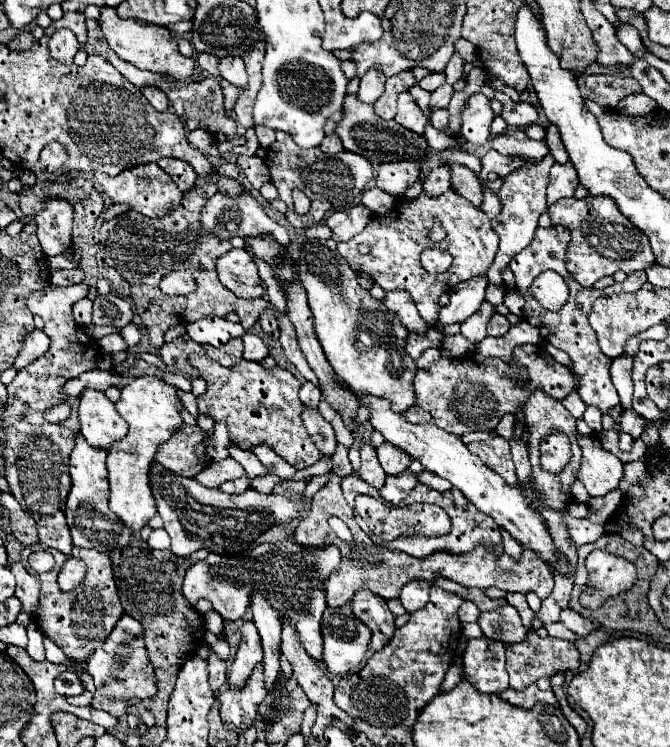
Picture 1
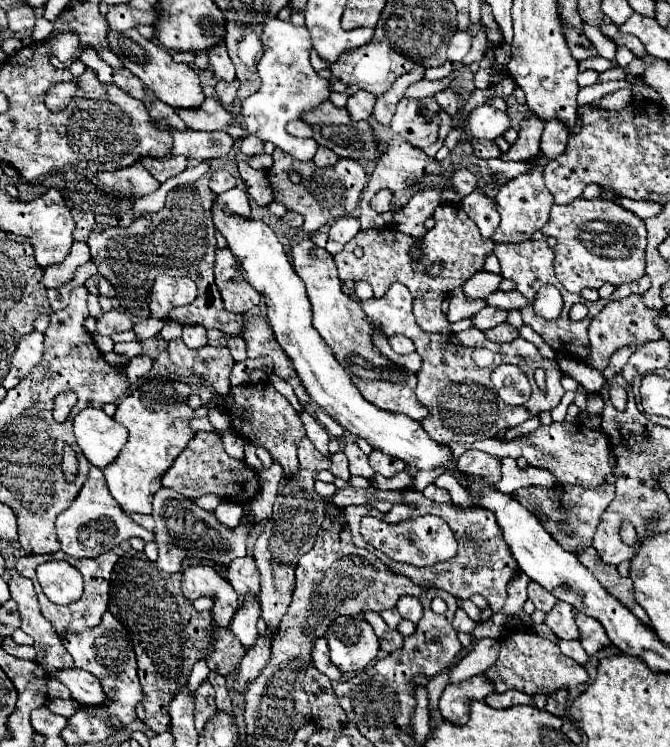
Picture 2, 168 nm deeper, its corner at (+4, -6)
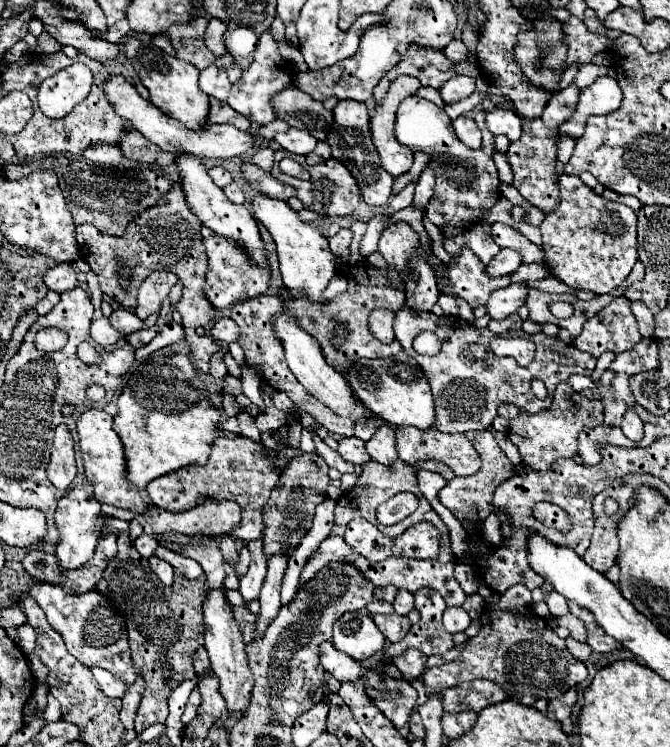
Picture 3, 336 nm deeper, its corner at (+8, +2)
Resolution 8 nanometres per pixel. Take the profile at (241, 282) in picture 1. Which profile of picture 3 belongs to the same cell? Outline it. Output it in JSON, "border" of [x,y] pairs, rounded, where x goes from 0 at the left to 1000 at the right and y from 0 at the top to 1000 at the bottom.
{"border":[[[316,313],[316,316],[304,319],[301,324],[304,324],[307,340],[310,340],[310,364],[307,364],[307,378],[304,378],[304,396],[313,402],[313,407],[322,415],[337,415],[337,412],[349,410],[352,404],[382,399],[400,388],[403,359],[391,359],[391,356],[379,353],[355,327],[337,321],[325,313]]]}

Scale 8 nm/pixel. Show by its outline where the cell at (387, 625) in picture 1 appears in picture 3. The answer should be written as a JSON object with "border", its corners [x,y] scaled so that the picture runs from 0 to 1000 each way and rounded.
{"border":[[[582,822],[582,825],[555,825],[561,838],[567,841],[567,846],[576,851],[579,859],[594,859],[606,851],[606,846],[612,843],[612,830],[606,825],[594,825],[594,822]]]}

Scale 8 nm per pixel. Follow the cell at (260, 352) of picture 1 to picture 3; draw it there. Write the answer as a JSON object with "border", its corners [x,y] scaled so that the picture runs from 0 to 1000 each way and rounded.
{"border":[[[328,426],[316,434],[313,439],[313,450],[319,455],[331,455],[331,458],[352,458],[358,444],[355,444],[355,434],[346,426]]]}

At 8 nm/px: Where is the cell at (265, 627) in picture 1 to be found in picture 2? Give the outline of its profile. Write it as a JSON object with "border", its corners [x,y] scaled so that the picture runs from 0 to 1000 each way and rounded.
{"border":[[[376,744],[352,747],[349,752],[343,752],[343,758],[340,758],[340,776],[343,776],[346,787],[358,798],[379,798],[379,801],[385,801],[388,771],[385,771],[385,760],[382,760]]]}

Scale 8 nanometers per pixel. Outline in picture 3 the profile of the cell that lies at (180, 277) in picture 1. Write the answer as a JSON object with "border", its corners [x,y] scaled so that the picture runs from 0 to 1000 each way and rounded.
{"border":[[[227,364],[206,386],[206,410],[203,423],[218,428],[227,418],[239,415],[242,404],[248,402],[254,386],[263,380],[266,369],[257,364]]]}

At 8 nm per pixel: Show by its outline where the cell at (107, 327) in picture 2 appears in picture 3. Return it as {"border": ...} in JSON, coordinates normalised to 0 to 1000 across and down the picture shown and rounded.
{"border":[[[185,412],[167,418],[167,423],[164,423],[161,428],[164,428],[164,434],[167,434],[176,444],[182,444],[185,450],[200,447],[200,444],[206,444],[206,442],[215,439],[215,431],[212,431],[203,420],[197,420],[197,418],[185,415]]]}

